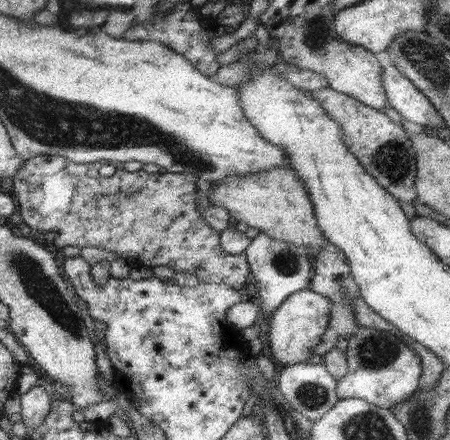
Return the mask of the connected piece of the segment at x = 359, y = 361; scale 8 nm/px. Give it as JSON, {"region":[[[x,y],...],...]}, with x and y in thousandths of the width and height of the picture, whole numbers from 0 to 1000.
{"region":[[[800,741],[767,780],[773,845],[762,861],[747,868],[751,909],[796,905],[842,927],[869,930],[876,918],[907,907],[929,886],[933,811],[896,773],[836,745]]]}

